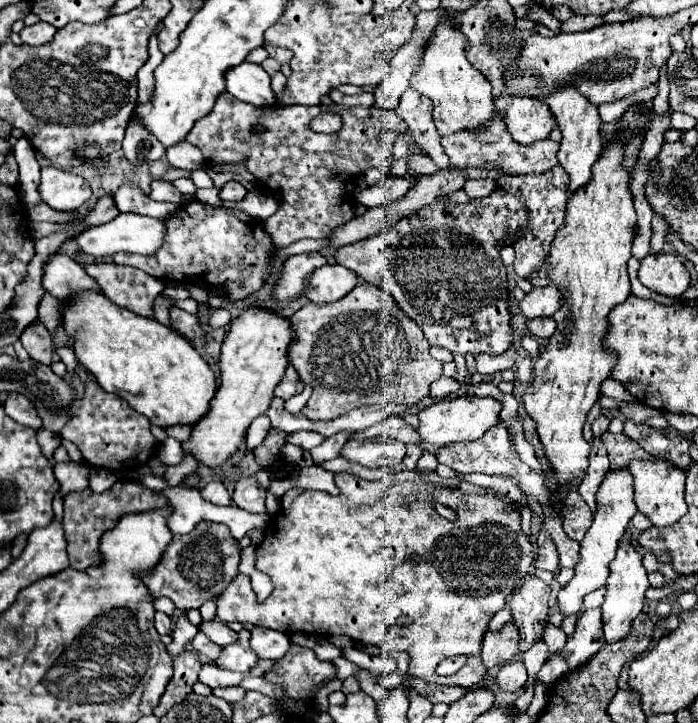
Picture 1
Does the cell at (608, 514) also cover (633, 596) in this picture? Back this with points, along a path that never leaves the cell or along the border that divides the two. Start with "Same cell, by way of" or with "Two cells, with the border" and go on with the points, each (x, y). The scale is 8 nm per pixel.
Two cells, with the border (604, 588), (610, 563), (614, 560), (618, 550), (619, 538), (626, 531)

